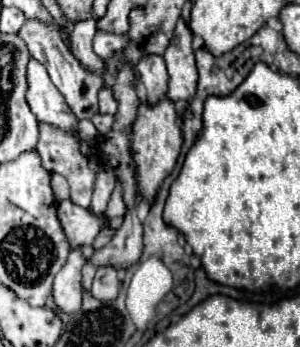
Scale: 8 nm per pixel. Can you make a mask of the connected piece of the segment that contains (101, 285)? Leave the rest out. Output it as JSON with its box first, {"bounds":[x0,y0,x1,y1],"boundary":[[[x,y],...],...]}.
{"bounds":[92,265,120,299],"boundary":[[[108,265],[108,267],[98,267],[96,269],[96,277],[92,281],[92,295],[96,299],[116,299],[118,291],[120,291],[120,277],[118,277],[118,269]]]}

